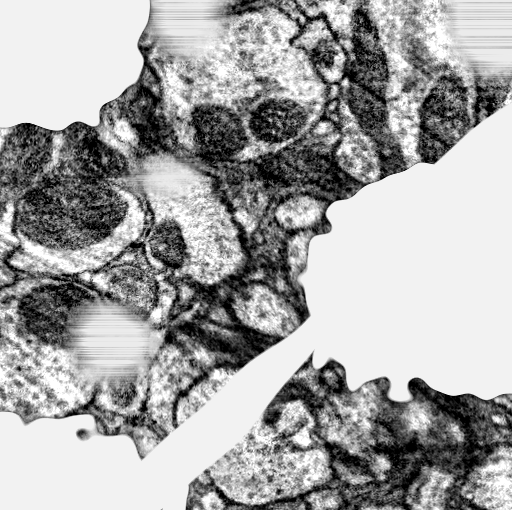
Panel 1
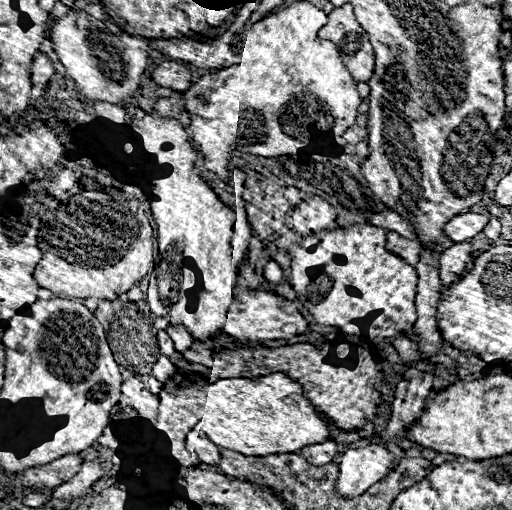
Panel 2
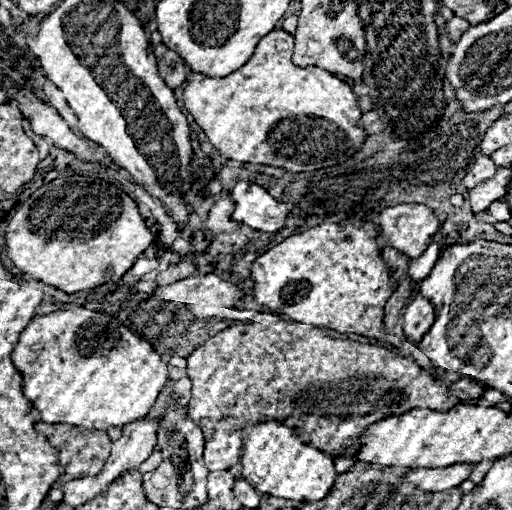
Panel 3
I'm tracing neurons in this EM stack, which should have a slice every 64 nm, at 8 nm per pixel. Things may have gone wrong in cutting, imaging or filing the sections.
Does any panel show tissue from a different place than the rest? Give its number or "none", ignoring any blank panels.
none

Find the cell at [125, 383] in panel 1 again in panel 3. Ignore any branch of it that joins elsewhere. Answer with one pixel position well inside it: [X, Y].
[181, 482]

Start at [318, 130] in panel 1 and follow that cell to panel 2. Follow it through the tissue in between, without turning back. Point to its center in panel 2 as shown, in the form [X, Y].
[354, 136]

